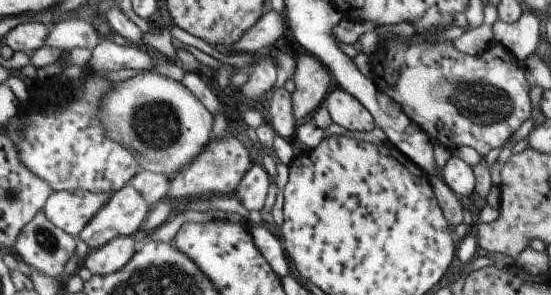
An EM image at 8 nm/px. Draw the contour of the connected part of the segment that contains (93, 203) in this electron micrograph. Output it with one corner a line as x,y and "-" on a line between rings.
83,189
55,191
41,211
54,225
78,237
89,221
109,204
113,195
113,193
94,193

